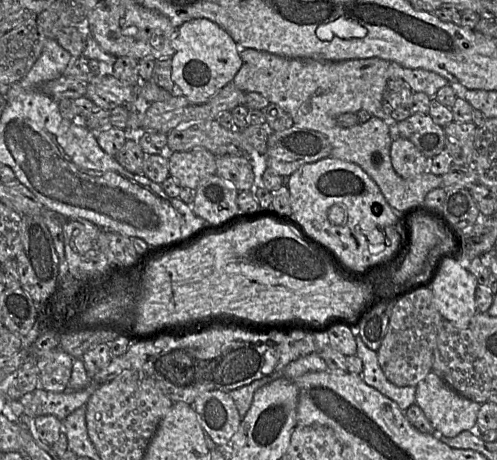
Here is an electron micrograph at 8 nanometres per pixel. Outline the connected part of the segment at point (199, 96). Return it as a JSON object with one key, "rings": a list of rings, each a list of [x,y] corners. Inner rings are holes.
{"rings":[[[193,19],[176,29],[172,38],[171,78],[180,95],[203,103],[231,83],[242,66],[241,48],[232,37],[208,19]]]}

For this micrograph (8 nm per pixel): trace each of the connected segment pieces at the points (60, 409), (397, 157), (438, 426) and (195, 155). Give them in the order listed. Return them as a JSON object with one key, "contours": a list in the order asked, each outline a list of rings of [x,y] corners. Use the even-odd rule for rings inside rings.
{"contours":[[[[89,383],[84,389],[78,390],[76,392],[49,392],[38,387],[36,390],[30,394],[24,394],[20,398],[20,402],[24,406],[24,414],[30,418],[35,419],[41,415],[53,415],[59,420],[63,421],[68,415],[70,415],[77,408],[85,405],[91,395],[102,385],[95,383]]],[[[395,137],[390,148],[391,163],[395,172],[403,178],[413,178],[429,171],[429,160],[408,139]]],[[[433,371],[416,385],[415,404],[423,410],[435,430],[446,437],[454,437],[475,426],[477,413],[481,406],[480,403],[458,394]]],[[[204,148],[172,152],[168,156],[169,176],[172,176],[181,188],[196,190],[202,180],[216,174],[216,158],[216,155]]]]}

